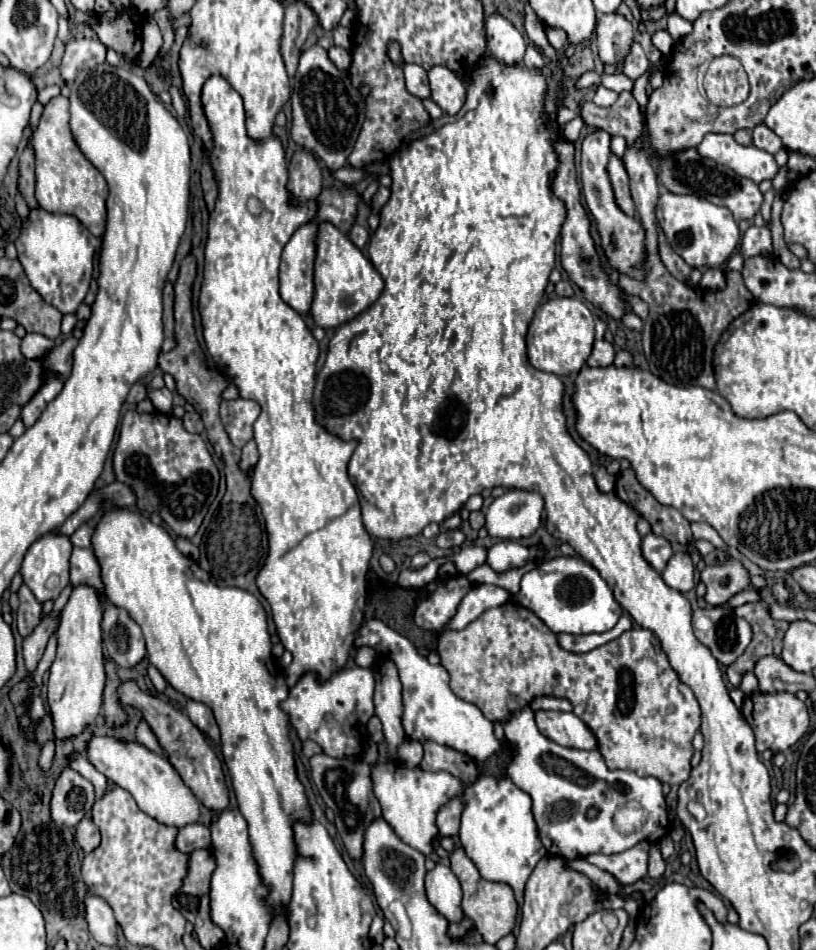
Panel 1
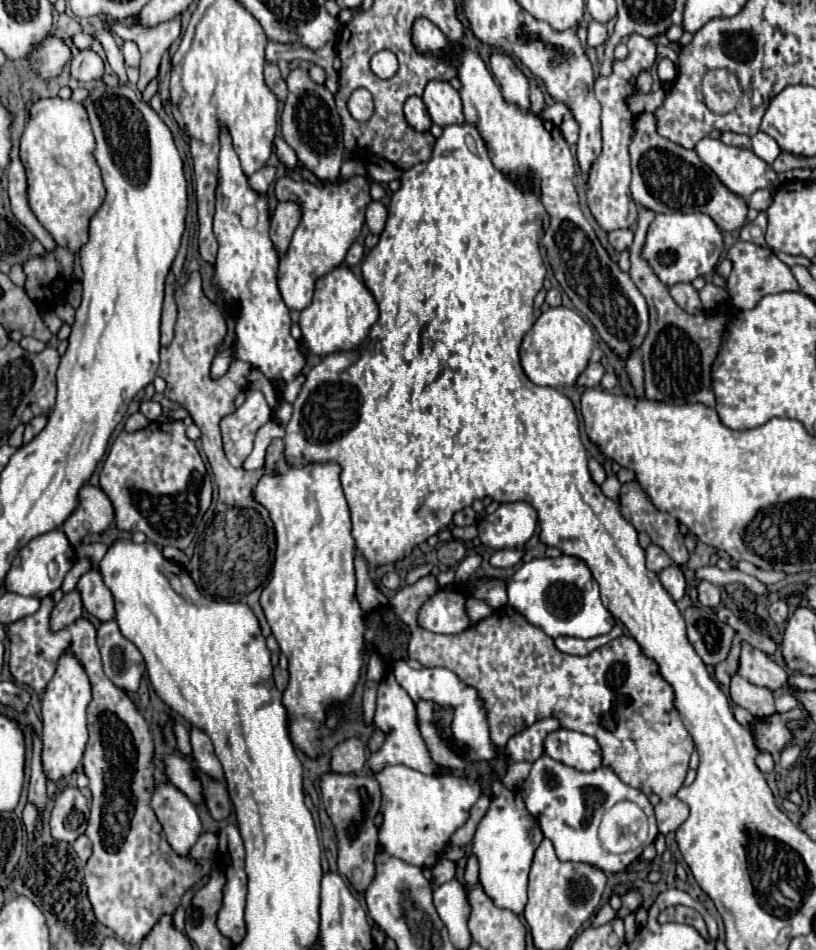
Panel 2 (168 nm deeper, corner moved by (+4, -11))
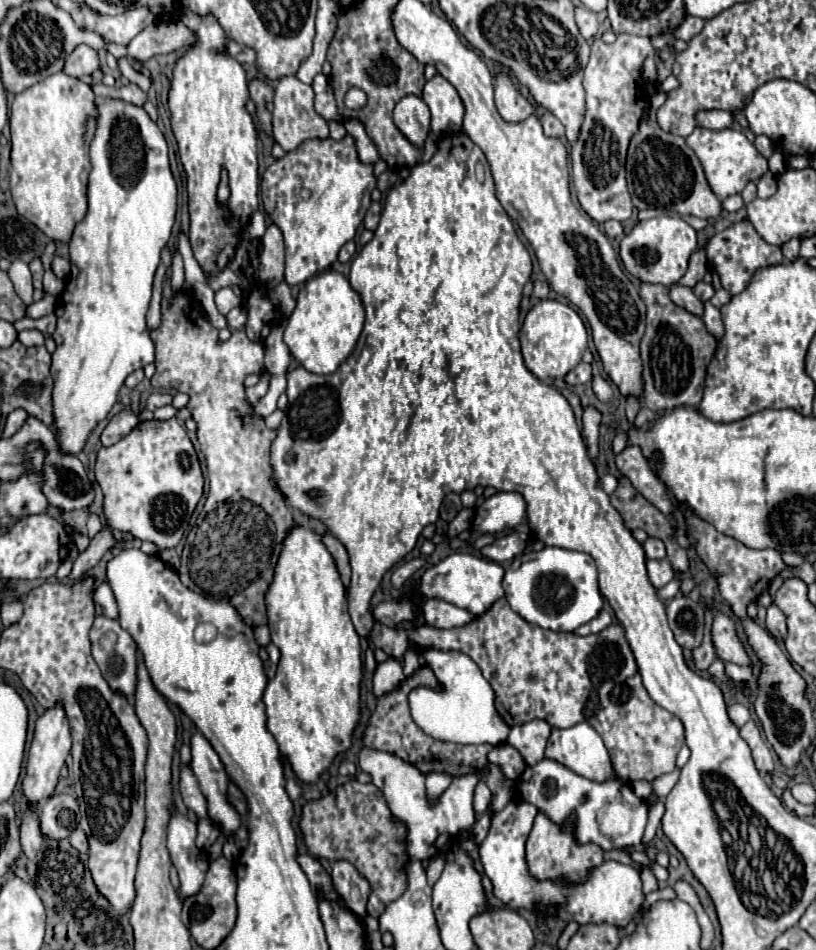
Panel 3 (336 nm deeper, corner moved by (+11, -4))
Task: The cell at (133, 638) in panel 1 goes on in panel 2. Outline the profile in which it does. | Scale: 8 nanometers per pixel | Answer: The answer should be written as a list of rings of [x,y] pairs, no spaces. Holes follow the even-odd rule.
[[[115,620],[99,626],[97,644],[107,678],[125,692],[137,692],[145,672],[145,662],[137,646],[121,634]]]

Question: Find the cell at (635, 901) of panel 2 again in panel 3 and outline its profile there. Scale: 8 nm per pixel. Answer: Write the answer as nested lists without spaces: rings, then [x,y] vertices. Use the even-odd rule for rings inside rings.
[[[510,799],[502,811],[492,815],[492,825],[486,839],[480,843],[480,861],[484,873],[490,877],[494,895],[508,905],[510,909],[532,909],[534,903],[542,909],[550,905],[560,905],[558,917],[564,921],[584,923],[612,923],[616,927],[626,927],[632,921],[640,921],[644,911],[640,909],[644,903],[640,873],[618,861],[606,861],[600,867],[592,869],[588,881],[576,887],[568,887],[562,881],[536,881],[528,875],[524,843],[532,829],[532,821],[538,815],[538,809],[526,801]]]

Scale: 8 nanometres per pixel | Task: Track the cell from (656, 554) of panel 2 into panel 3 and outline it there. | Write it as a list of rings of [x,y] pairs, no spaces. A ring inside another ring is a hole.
[[[648,537],[644,541],[644,551],[646,551],[646,559],[664,559],[666,557],[664,543],[656,537]]]

